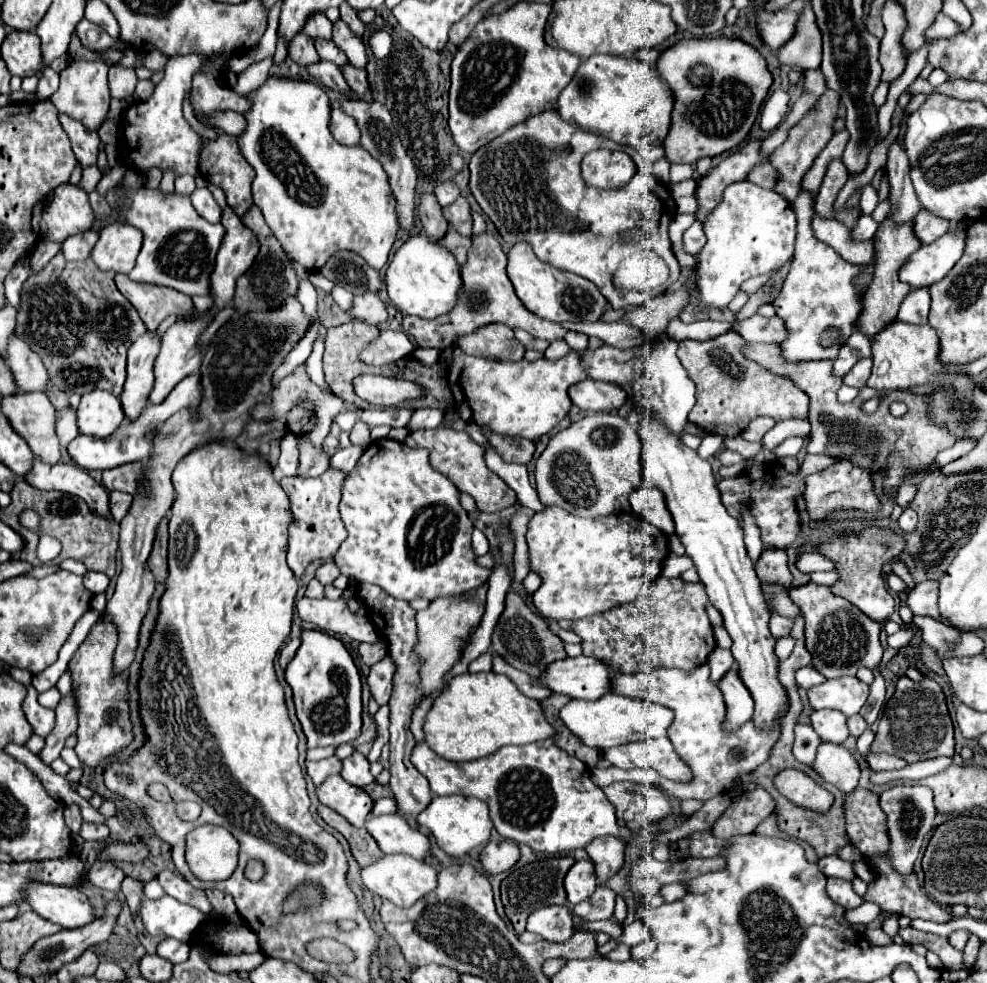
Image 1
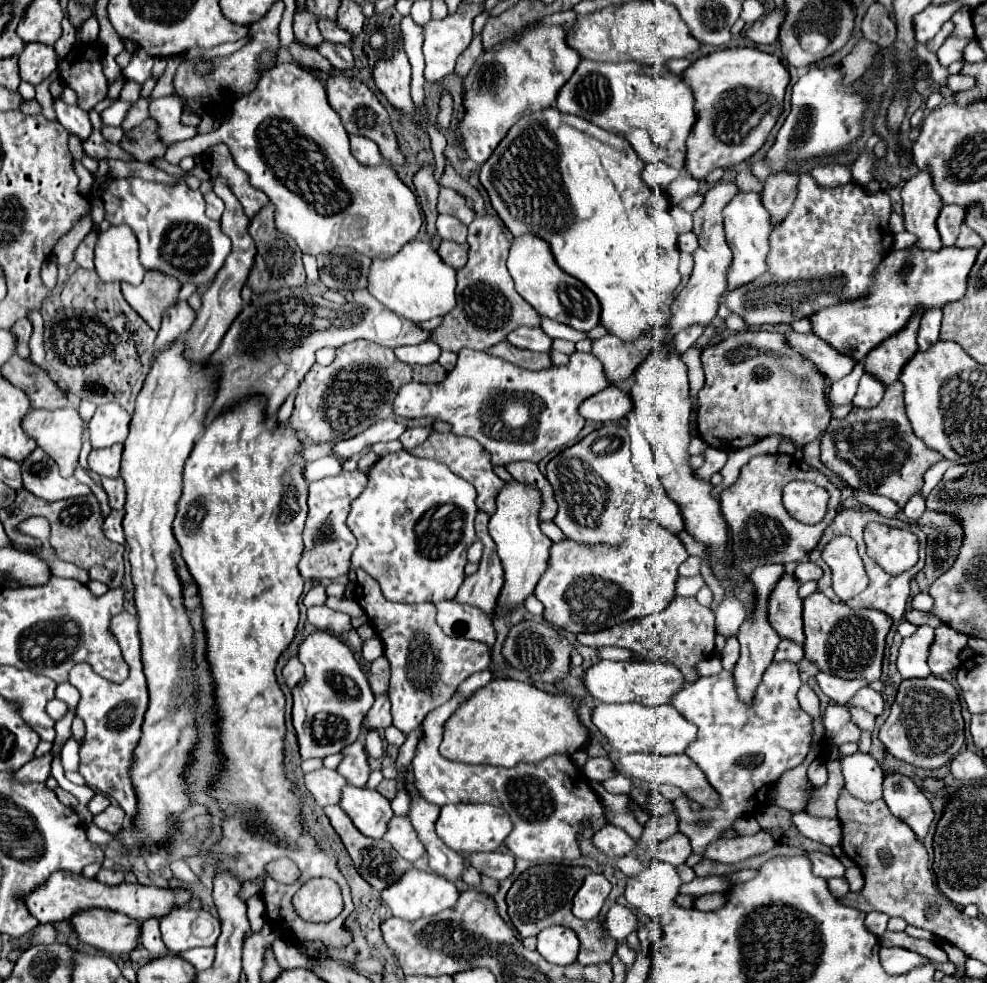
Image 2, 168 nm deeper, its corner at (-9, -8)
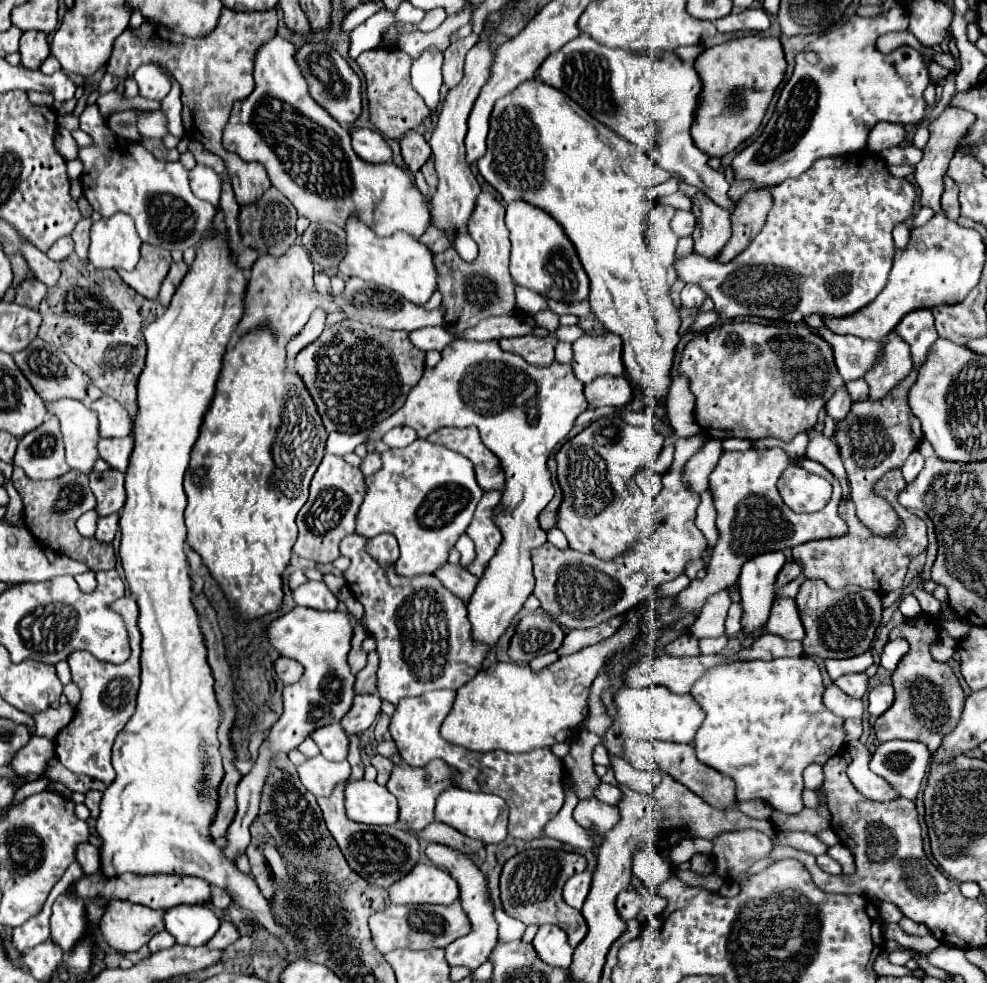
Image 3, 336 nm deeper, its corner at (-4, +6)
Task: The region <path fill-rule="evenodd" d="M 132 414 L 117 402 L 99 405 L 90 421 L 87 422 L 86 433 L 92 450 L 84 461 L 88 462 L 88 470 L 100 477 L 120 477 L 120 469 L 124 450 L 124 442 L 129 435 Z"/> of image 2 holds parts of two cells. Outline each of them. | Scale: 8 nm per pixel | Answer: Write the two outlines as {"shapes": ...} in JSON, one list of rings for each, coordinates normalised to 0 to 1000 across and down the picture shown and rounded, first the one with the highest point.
{"shapes":[[[[119,409],[100,412],[91,428],[87,440],[93,457],[102,457],[126,452],[131,443],[134,421]]],[[[126,452],[102,457],[93,457],[85,469],[89,470],[89,478],[101,485],[122,485]]]]}

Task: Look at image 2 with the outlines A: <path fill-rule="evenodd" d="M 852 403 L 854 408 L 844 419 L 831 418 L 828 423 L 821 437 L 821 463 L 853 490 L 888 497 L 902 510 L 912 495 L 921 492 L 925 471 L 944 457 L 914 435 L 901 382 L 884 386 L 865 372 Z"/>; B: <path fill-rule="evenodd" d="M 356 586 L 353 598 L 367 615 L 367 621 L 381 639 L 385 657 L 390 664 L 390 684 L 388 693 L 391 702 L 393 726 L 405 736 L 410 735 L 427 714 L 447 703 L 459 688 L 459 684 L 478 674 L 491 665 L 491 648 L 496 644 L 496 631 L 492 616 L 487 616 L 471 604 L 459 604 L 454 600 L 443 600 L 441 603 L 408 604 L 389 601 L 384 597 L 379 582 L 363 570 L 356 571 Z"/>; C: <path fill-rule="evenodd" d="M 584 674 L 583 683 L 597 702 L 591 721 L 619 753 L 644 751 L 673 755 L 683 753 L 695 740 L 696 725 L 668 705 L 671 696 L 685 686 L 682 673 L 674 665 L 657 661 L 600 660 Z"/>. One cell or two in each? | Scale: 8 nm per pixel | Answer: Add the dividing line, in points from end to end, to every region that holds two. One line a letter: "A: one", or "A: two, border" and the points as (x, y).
A: two, border (886, 386), (882, 398), (874, 406), (856, 406), (854, 408)
B: two, border (436, 604), (435, 621), (447, 635), (479, 640), (490, 648)
C: two, border (597, 703), (599, 701), (608, 703), (634, 701), (650, 706), (667, 704)

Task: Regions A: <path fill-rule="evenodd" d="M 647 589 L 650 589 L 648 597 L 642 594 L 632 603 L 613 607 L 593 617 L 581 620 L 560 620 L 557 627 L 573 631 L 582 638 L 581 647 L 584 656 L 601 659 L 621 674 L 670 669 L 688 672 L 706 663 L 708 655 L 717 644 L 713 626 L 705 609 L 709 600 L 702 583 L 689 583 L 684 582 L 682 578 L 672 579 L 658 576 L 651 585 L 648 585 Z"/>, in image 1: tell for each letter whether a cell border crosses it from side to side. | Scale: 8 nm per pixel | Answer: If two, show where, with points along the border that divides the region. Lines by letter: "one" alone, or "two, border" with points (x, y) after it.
A: one

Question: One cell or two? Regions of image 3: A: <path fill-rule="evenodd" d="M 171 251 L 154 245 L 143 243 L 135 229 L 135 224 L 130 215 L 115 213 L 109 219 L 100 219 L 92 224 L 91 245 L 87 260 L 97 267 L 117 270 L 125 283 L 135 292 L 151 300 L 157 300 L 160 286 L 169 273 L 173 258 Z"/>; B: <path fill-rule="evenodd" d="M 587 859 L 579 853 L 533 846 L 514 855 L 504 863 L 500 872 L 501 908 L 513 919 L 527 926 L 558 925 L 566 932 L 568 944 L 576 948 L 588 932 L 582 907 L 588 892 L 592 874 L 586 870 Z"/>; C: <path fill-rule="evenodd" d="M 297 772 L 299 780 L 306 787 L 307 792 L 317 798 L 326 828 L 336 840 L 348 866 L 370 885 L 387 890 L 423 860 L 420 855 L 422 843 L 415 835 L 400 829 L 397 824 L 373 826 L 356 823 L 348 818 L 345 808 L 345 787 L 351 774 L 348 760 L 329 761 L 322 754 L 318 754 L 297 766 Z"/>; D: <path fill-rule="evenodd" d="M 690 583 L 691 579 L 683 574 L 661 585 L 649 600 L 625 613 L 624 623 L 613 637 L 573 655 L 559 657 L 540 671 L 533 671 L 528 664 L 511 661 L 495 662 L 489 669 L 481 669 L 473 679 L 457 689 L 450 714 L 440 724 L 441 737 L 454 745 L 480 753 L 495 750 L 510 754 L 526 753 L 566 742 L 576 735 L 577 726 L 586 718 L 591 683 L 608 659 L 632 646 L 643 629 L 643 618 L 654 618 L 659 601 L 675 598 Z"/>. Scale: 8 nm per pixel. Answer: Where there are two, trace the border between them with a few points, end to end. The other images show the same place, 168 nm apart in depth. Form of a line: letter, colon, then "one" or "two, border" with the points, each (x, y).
A: two, border (142, 242), (136, 264), (130, 269), (120, 267), (117, 270)
B: two, border (585, 870), (575, 873), (562, 886), (562, 899), (569, 906), (580, 910)
C: two, border (345, 783), (343, 781), (339, 782), (328, 795), (317, 798)
D: one

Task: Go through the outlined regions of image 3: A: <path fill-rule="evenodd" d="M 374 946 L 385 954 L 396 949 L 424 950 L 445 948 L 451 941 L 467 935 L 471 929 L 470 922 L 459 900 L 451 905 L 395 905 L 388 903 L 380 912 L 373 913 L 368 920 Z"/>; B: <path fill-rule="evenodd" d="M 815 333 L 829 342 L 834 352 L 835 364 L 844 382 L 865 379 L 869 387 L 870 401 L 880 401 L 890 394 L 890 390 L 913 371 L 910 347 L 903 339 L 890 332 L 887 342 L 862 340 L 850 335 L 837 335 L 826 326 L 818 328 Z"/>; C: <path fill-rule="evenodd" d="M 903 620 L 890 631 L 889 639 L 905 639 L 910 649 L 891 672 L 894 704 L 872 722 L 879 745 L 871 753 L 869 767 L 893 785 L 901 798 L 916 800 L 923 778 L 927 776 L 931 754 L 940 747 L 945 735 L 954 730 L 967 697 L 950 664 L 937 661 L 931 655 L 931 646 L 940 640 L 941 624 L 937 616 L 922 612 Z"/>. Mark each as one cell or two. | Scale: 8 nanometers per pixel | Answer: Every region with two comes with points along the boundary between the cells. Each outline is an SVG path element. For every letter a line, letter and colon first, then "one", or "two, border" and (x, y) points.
A: one
B: two, border (884, 343), (880, 358), (864, 377)
C: two, border (879, 744), (885, 740), (893, 739), (920, 741), (930, 754)

